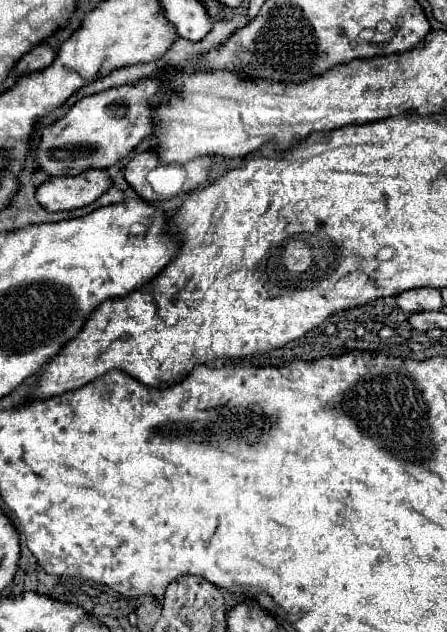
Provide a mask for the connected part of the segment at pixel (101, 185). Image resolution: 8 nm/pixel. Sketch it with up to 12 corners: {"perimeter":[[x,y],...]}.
{"perimeter":[[105,169],[53,177],[35,197],[47,211],[73,211],[111,187]]}

